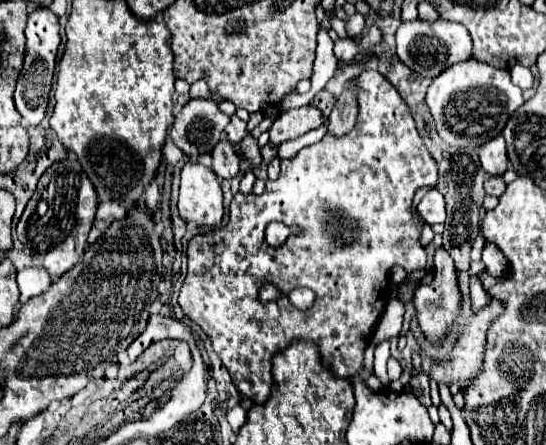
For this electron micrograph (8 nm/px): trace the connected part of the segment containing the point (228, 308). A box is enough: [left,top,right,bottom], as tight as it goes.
[179,71,437,403]

